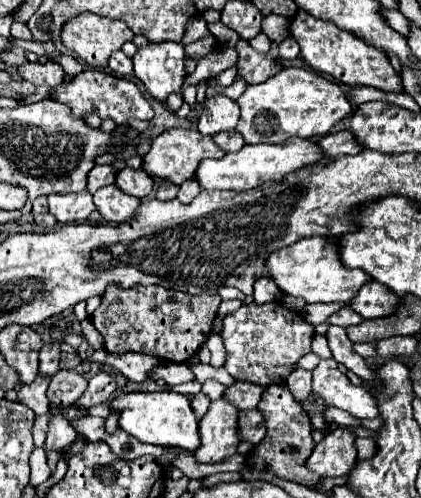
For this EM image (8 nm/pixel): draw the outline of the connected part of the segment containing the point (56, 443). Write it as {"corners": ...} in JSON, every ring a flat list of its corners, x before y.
{"corners":[[50,407,50,421,48,421,48,437,44,449,50,451,64,451,68,445,72,445,76,439,76,431,70,425,70,421,64,417,62,407]]}

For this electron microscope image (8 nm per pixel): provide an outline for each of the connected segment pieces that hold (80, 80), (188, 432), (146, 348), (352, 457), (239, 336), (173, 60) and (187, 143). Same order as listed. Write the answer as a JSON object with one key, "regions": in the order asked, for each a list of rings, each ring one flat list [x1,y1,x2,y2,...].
{"regions":[[[86,69,78,77,74,77,70,83,61,83,54,88,53,98,68,105,74,113,74,117,86,117,88,113,96,111,102,119,114,119,116,125,124,125,128,119,144,119,150,121,154,117,154,109,150,101,142,95,138,85,134,81,114,77,110,73,98,71,98,69]],[[160,391,160,393,128,393,112,401,112,409,120,411,120,429,130,433,142,443,182,447,196,451,200,447,198,417,190,405,190,399,180,393]],[[110,287,102,297,102,305,90,319,104,337,104,349,108,353,122,355,136,351,170,363,186,363,208,339,220,301,220,295,192,297,164,287,132,287,130,291]],[[336,427,324,435,324,439,314,447,308,467,318,471,322,477,348,475,356,465,356,435,348,427]],[[278,301,264,305,242,305,238,311,224,317,224,327,220,333,226,347,224,369,238,381,250,381,262,387,284,383,298,365,300,357,310,353,314,333,314,325,306,323,300,311,296,313]],[[148,43,136,51,132,61,134,75,160,101,166,101,184,83,184,47,180,43]],[[168,129,164,133,160,133,154,141,152,141,152,149,148,151,148,155,144,157,144,171,152,177,160,177,160,179,168,179,170,183,184,183,188,179,196,177,196,169,200,165,202,159,214,157,220,159,226,153,206,135,194,131,194,129]]]}

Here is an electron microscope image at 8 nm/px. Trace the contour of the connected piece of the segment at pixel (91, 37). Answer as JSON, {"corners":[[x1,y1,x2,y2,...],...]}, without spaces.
{"corners":[[82,13,62,25,62,45,74,51,90,67,104,67,108,57,122,49,134,33,122,21,110,21,94,13]]}

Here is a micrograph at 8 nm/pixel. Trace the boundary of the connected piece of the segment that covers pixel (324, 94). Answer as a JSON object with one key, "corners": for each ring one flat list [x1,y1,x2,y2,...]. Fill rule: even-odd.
{"corners":[[288,67,264,83,248,85,238,105,242,115,236,131,246,143,282,143,290,137,324,137,338,121,352,113,352,105,340,85,302,67]]}

